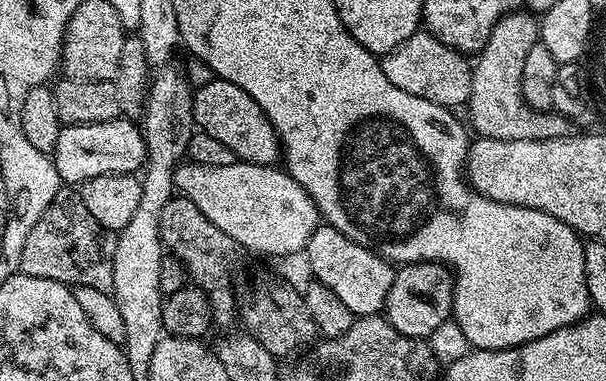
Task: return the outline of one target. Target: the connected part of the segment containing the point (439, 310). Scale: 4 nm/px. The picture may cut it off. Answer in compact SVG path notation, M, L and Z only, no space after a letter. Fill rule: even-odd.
M417 261L415 265L401 266L392 279L392 287L386 296L384 316L400 331L400 335L428 339L440 323L451 320L454 312L454 277L447 266L436 261Z

